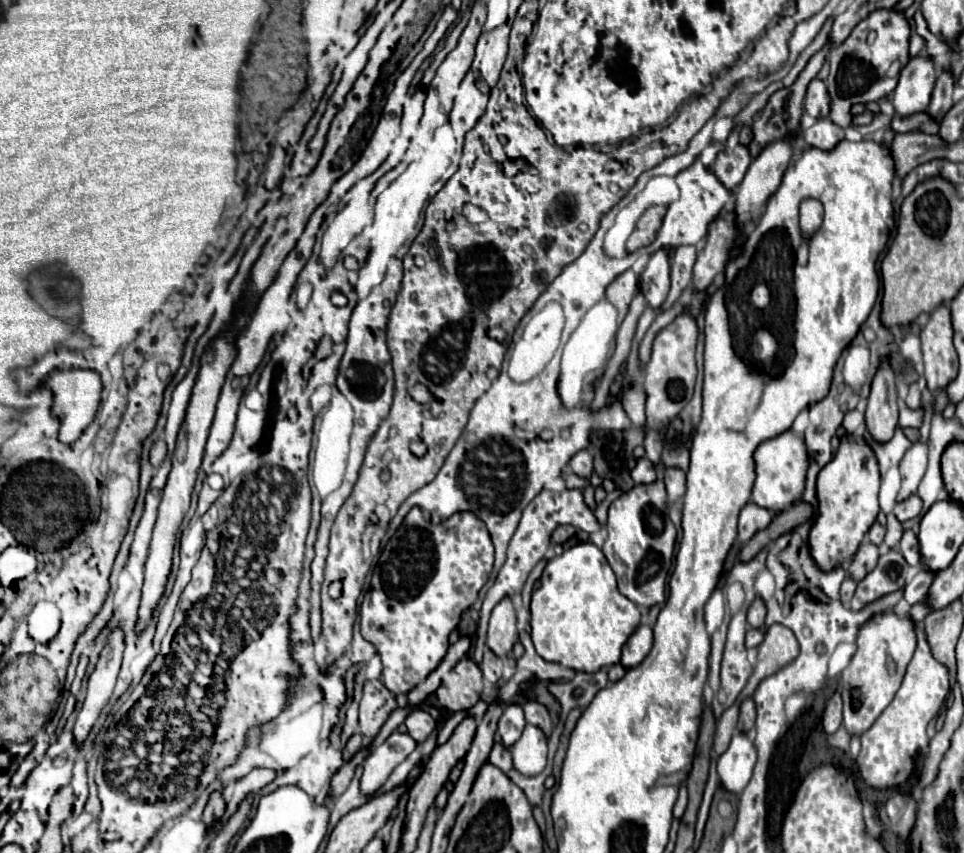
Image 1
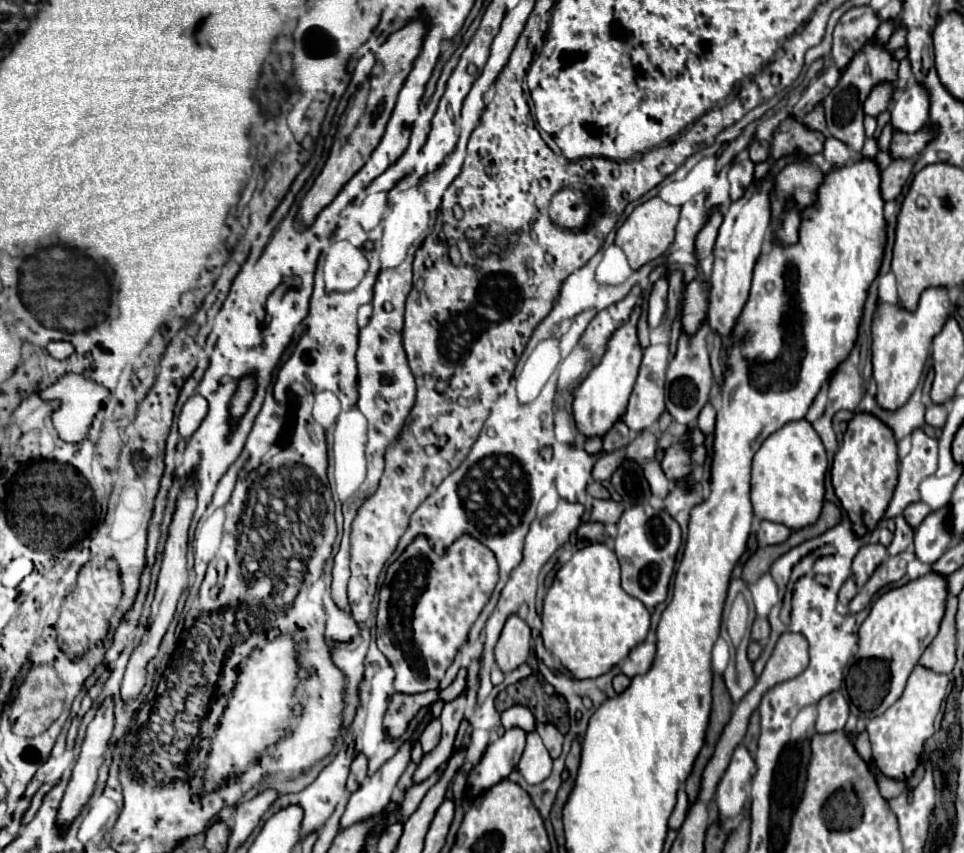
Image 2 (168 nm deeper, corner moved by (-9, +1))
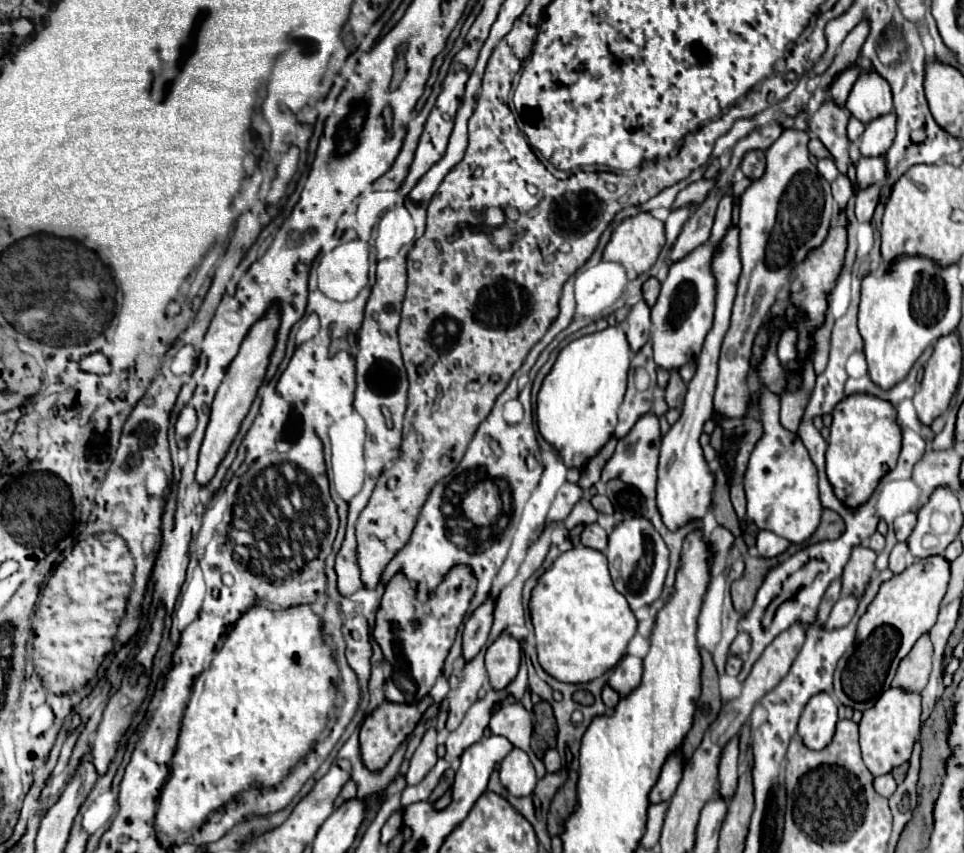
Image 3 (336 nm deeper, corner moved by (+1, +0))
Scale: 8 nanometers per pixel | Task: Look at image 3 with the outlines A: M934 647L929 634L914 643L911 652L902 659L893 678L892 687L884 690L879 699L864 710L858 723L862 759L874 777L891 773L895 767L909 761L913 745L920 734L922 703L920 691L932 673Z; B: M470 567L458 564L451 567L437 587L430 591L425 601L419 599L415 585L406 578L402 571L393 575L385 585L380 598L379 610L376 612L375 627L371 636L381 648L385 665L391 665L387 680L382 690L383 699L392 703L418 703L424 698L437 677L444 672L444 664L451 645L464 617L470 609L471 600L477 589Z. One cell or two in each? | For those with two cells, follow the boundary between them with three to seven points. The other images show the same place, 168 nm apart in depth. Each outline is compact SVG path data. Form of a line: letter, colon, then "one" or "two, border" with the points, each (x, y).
A: two, border (892, 686), (900, 686), (903, 689), (919, 692)
B: one

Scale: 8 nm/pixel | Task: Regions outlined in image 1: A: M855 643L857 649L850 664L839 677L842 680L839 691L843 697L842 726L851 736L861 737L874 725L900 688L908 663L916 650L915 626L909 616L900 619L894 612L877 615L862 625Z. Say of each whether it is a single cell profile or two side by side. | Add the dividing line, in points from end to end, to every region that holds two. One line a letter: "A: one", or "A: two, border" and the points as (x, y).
A: one

